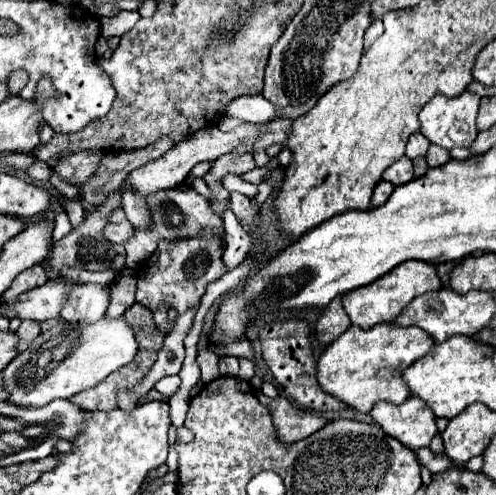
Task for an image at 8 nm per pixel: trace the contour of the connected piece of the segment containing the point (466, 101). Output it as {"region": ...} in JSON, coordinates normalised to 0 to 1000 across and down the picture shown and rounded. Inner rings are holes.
{"region":[[[935,186],[935,190],[919,194],[919,198],[879,194],[847,226],[847,267],[871,291],[883,291],[883,295],[891,295],[899,303],[944,299],[964,275],[964,259],[960,259],[964,210],[968,210],[968,194],[964,190],[948,190],[948,186]]]}

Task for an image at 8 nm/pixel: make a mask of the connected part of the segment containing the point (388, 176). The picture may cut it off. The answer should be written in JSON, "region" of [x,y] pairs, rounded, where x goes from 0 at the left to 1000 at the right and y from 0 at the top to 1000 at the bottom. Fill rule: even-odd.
{"region":[[[810,315],[810,323],[798,323],[798,331],[790,331],[786,339],[774,343],[770,352],[774,364],[790,368],[794,376],[806,376],[806,372],[819,372],[835,360],[835,347],[831,347],[831,327],[823,315]]]}

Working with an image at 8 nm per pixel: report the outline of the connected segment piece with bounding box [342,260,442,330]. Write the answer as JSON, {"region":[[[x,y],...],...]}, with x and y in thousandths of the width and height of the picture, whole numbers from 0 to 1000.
{"region":[[[823,525],[823,529],[802,533],[802,541],[790,541],[782,554],[774,554],[758,570],[694,594],[690,618],[694,618],[694,626],[706,638],[714,659],[726,659],[726,663],[742,667],[762,651],[794,646],[819,622],[819,614],[827,606],[835,606],[843,594],[883,586],[883,582],[891,582],[891,570],[887,570],[887,562],[879,554],[879,541],[871,533],[843,529],[843,525]]]}

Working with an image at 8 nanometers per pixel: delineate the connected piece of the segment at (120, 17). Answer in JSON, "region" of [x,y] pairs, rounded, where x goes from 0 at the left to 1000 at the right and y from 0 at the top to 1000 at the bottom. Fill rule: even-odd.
{"region":[[[274,20],[270,24],[238,24],[234,36],[206,36],[202,40],[202,65],[210,77],[246,73],[278,44],[278,36],[282,36],[282,28]]]}

